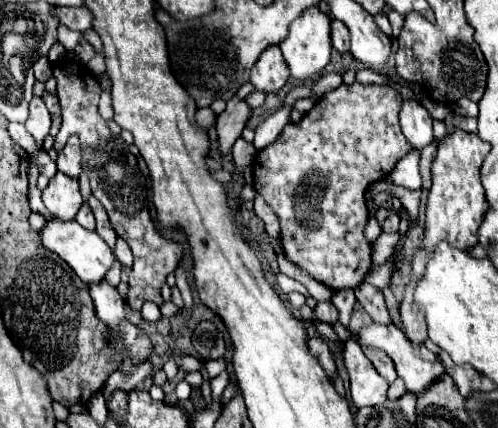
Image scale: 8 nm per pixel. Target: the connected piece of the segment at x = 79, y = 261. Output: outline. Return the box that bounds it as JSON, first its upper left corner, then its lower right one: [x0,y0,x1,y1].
[41,220,115,284]

